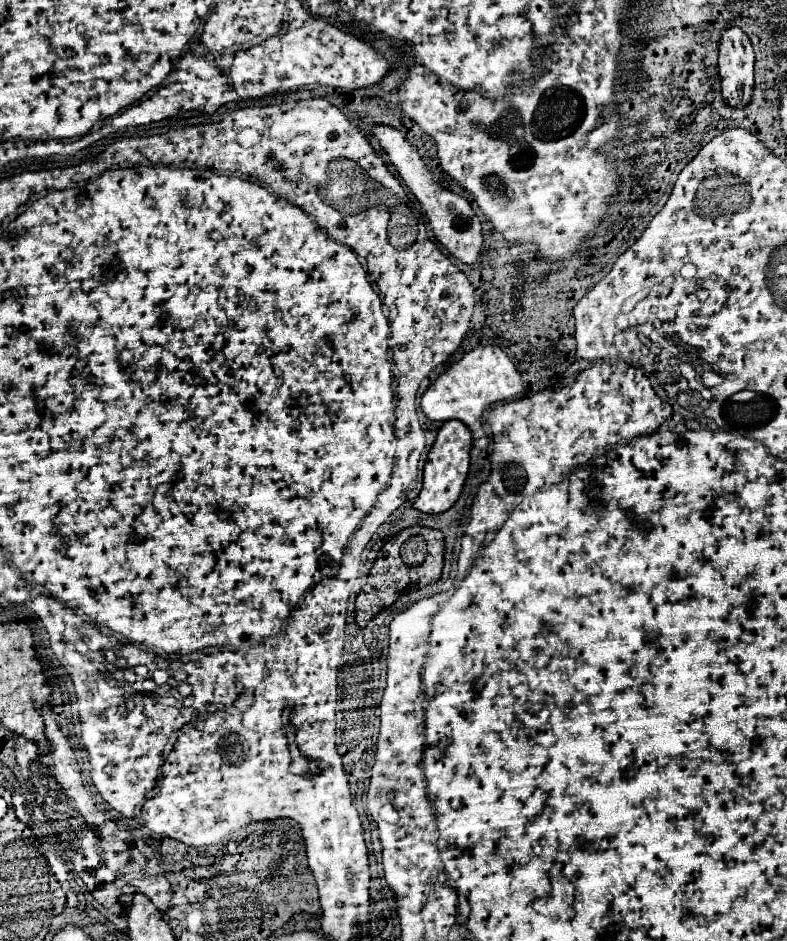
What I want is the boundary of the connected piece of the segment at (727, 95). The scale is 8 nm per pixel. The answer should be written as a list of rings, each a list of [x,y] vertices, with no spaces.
[[[738,26],[722,34],[718,70],[724,102],[732,108],[748,106],[754,90],[754,50]]]

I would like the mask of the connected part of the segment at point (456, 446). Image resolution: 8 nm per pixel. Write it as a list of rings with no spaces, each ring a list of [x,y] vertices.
[[[450,420],[442,424],[432,450],[428,452],[428,460],[424,464],[422,490],[412,504],[416,510],[426,514],[440,514],[446,512],[458,500],[470,466],[470,448],[472,448],[472,434],[468,426],[464,426],[460,420]]]

